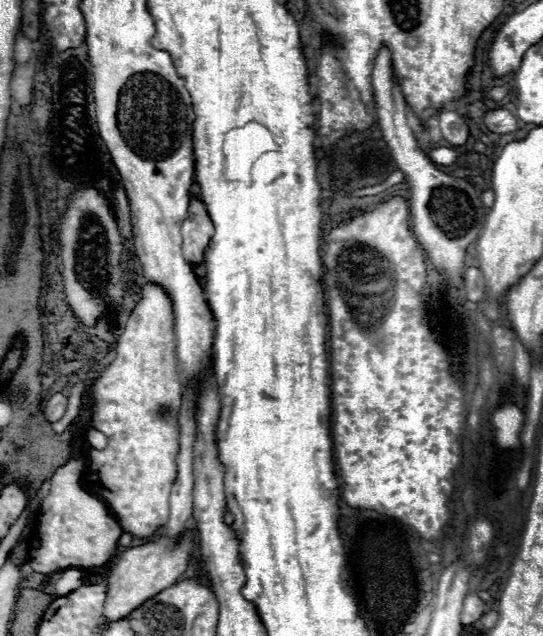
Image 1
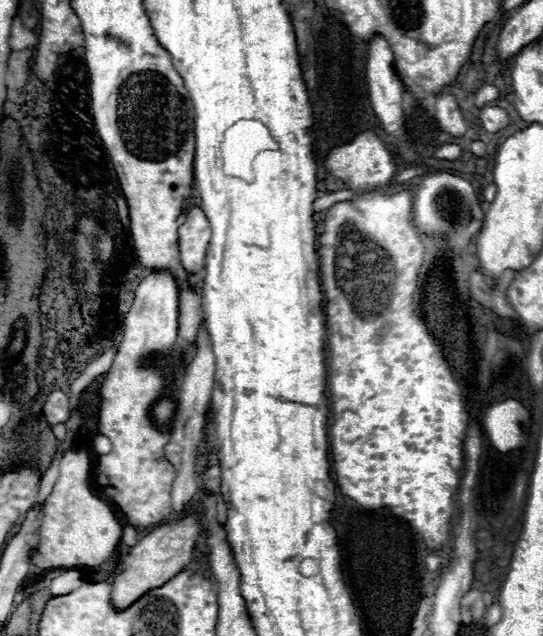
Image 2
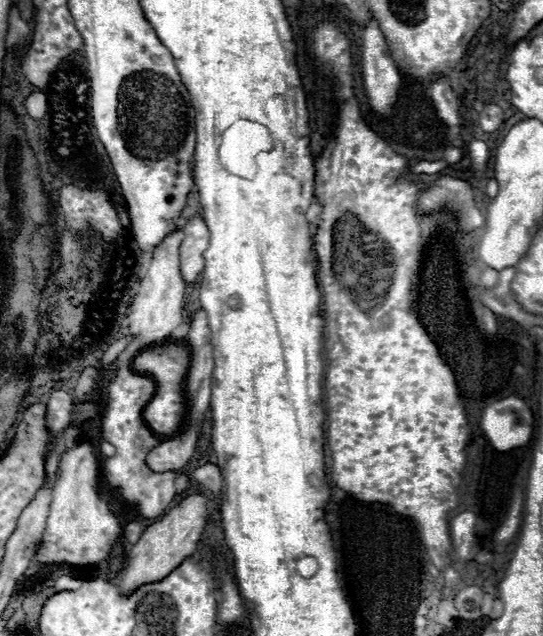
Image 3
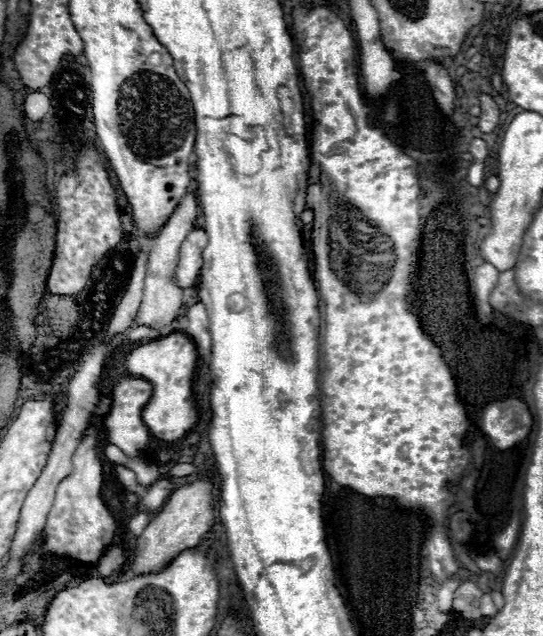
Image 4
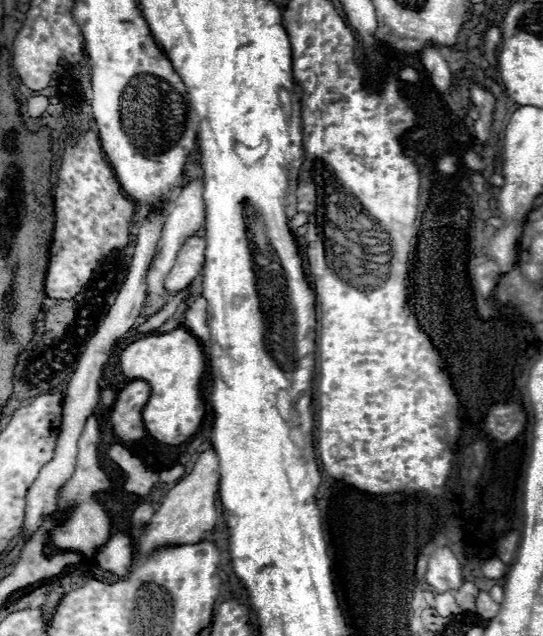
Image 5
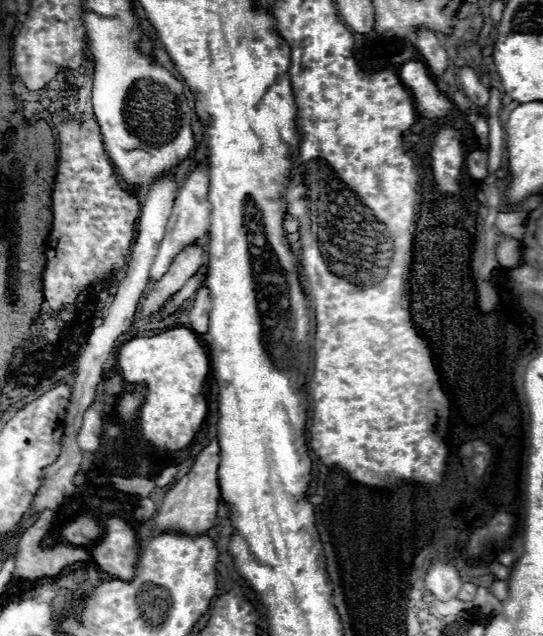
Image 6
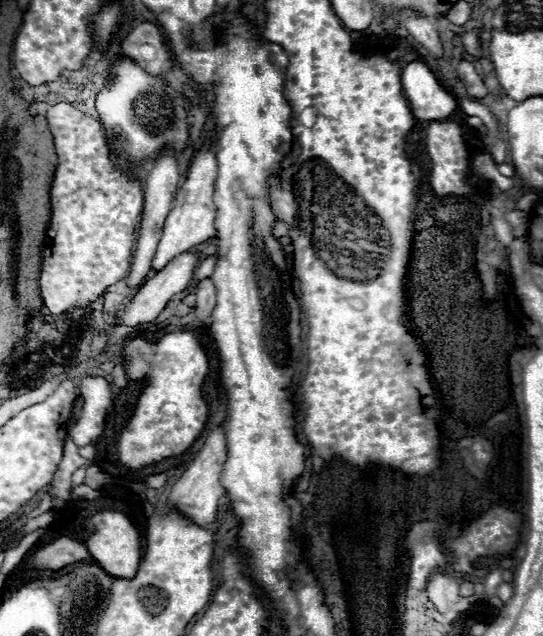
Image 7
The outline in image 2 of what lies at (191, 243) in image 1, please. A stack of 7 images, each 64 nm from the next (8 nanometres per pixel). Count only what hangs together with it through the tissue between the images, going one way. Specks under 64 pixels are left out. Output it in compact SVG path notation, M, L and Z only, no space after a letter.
M192 206L186 212L186 220L178 230L180 234L180 260L188 274L196 274L204 268L204 256L210 242L210 222L200 206Z

